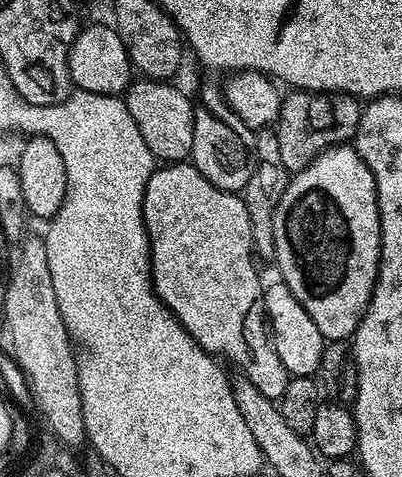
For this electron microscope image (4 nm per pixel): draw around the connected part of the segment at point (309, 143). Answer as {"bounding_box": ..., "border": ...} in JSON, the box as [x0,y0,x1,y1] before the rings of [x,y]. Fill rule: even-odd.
{"bounding_box":[274,91,363,174],"border":[[[291,91],[283,97],[279,108],[279,120],[274,130],[279,148],[280,166],[288,174],[300,173],[317,155],[335,145],[342,145],[354,138],[363,114],[360,98],[347,93],[309,93]]]}

